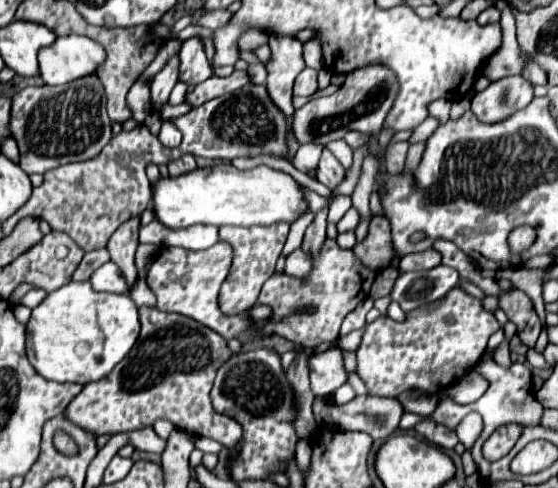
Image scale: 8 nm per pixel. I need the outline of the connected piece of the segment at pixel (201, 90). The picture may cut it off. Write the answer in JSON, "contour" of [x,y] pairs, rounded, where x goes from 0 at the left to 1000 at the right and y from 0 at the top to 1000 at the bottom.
{"contour":[[[419,143],[412,156],[405,160],[391,160],[391,156],[376,156],[373,164],[351,172],[351,180],[344,180],[333,197],[341,217],[358,217],[387,197],[401,197],[409,189],[419,189],[427,180],[434,180],[437,172],[448,168],[448,156],[441,143]]]}

